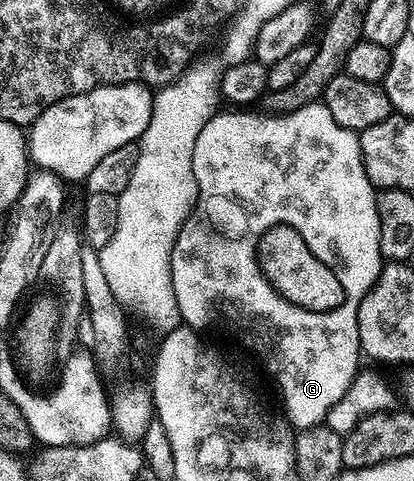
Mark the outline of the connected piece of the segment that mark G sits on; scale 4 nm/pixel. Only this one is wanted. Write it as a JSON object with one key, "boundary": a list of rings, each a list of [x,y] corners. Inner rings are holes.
{"boundary":[[[323,101],[311,102],[302,108],[298,108],[289,114],[244,114],[248,112],[236,112],[240,114],[224,114],[217,112],[198,132],[198,140],[194,140],[194,180],[198,184],[198,196],[196,206],[192,209],[190,217],[184,221],[178,232],[178,240],[172,249],[172,283],[174,284],[174,296],[178,300],[178,308],[183,325],[193,328],[204,328],[207,322],[216,322],[220,317],[229,318],[240,330],[245,330],[244,342],[257,354],[264,358],[264,366],[272,373],[274,381],[280,385],[280,394],[284,397],[284,410],[289,423],[297,431],[305,430],[310,426],[317,426],[327,419],[330,408],[342,398],[346,388],[356,379],[358,367],[356,364],[362,359],[360,337],[358,336],[358,308],[366,296],[366,292],[372,287],[374,280],[380,275],[382,259],[380,257],[380,225],[378,224],[378,208],[376,207],[377,187],[368,179],[368,173],[364,167],[364,157],[360,151],[360,136],[357,131],[350,128],[342,128],[334,116],[330,116],[330,108],[326,108]],[[271,226],[292,226],[300,233],[302,240],[306,240],[306,248],[338,276],[338,284],[342,284],[344,299],[338,308],[326,312],[307,313],[297,307],[288,305],[285,298],[280,297],[277,290],[268,283],[261,266],[256,262],[256,245],[262,236],[262,232]]]}

